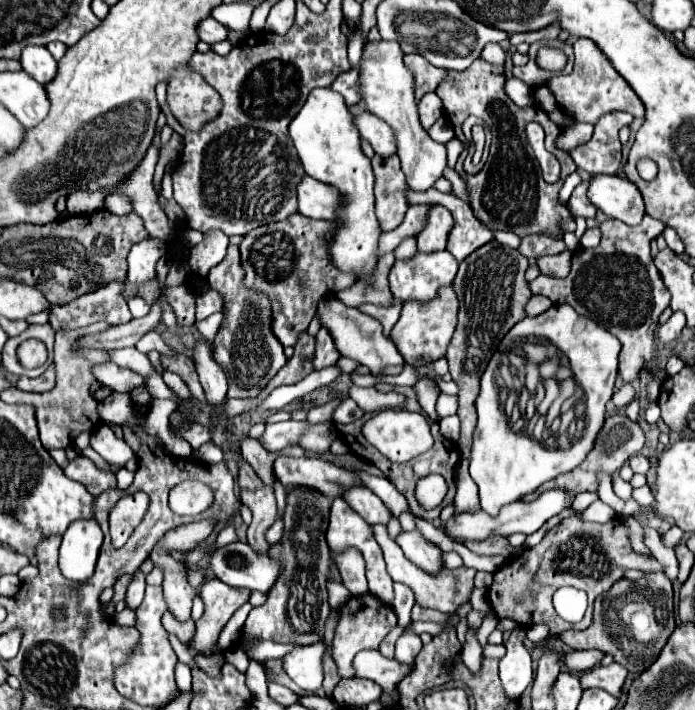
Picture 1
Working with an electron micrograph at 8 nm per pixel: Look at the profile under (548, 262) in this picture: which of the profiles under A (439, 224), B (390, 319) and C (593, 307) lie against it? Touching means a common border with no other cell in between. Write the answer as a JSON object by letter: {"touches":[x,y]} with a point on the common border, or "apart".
{"A":"apart","B":"apart","C":{"touches":[560,277]}}

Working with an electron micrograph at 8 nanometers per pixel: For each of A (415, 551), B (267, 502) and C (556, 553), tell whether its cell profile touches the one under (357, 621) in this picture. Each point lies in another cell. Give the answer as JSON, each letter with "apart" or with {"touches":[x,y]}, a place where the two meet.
{"A":"apart","B":"apart","C":"apart"}

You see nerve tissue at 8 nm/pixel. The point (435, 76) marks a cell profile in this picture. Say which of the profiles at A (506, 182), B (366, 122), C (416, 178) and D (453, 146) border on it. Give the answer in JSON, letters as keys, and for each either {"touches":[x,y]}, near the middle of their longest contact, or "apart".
{"A":{"touches":[440,81]},"B":"apart","C":{"touches":[411,75]},"D":"apart"}

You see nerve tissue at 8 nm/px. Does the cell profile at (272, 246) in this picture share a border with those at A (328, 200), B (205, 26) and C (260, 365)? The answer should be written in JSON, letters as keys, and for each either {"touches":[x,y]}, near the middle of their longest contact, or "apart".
{"A":{"touches":[316,219]},"B":"apart","C":{"touches":[261,291]}}

